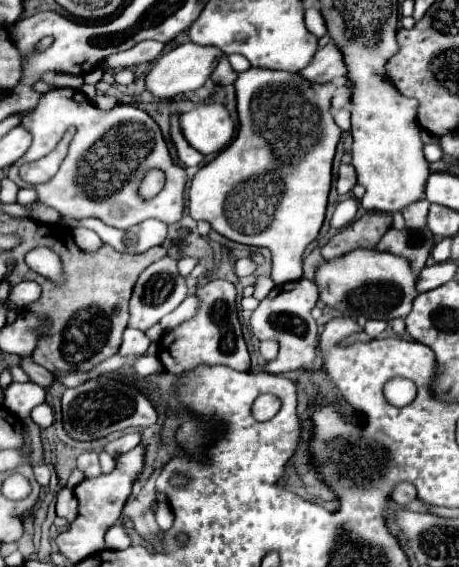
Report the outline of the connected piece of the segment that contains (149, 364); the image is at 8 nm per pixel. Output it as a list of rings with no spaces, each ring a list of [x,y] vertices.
[[[145,355],[135,362],[135,374],[139,379],[157,374],[159,370],[163,372],[165,368],[157,355]]]

